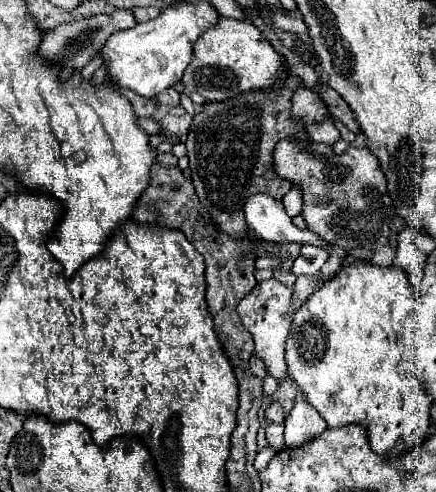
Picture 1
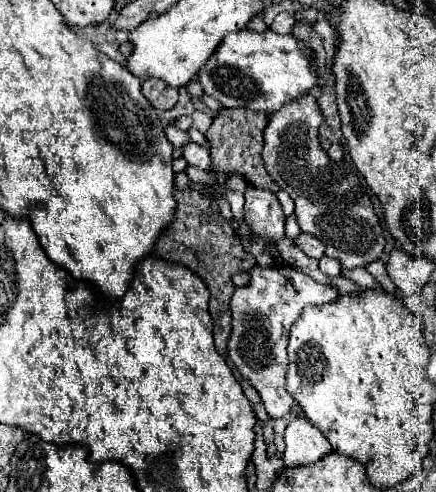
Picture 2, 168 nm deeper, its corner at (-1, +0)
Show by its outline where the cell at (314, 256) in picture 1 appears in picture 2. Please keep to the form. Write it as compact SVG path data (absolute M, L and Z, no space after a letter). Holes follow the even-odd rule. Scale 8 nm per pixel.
M324 256L322 260L320 260L320 270L326 274L326 276L330 276L330 278L334 278L334 276L340 276L340 264L338 264L338 260L334 260L334 258L328 258L328 256Z

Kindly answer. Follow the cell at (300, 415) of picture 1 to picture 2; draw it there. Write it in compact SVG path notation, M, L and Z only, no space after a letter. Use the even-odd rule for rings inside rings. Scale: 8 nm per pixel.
M296 418L288 424L284 442L286 450L282 460L288 468L318 462L330 452L330 444L324 438L324 434L318 428L314 428L306 418Z

